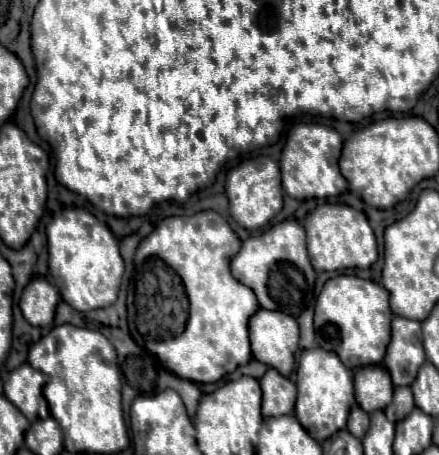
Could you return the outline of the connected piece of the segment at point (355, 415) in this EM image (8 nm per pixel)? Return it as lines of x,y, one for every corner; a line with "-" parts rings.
355,405
355,407
351,409
349,421
347,421
349,433
355,435
357,439
363,439
365,431
367,431
367,425
369,425
369,415
363,413
363,409
359,409
359,405

